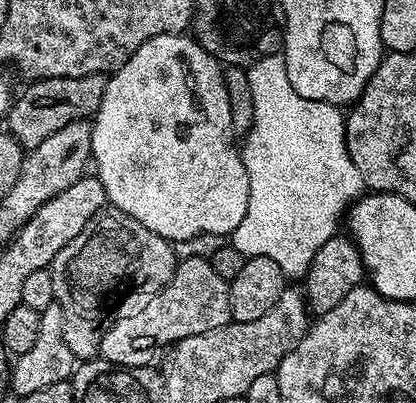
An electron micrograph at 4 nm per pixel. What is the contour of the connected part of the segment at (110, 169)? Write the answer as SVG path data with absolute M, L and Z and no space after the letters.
M168 33L167 35L155 35L155 39L147 39L147 43L143 43L143 47L139 47L139 51L135 51L131 55L131 59L127 59L127 63L123 63L113 70L111 76L106 80L103 103L99 103L97 112L91 118L91 124L93 126L91 161L95 166L95 176L103 183L106 202L112 208L131 215L131 219L143 223L143 227L147 227L147 231L155 231L155 235L166 237L172 243L208 233L232 235L235 227L239 227L239 223L243 223L243 215L247 215L249 180L238 142L233 142L235 134L231 123L231 99L227 99L225 69L220 61L217 61L197 42L196 37L185 33Z

